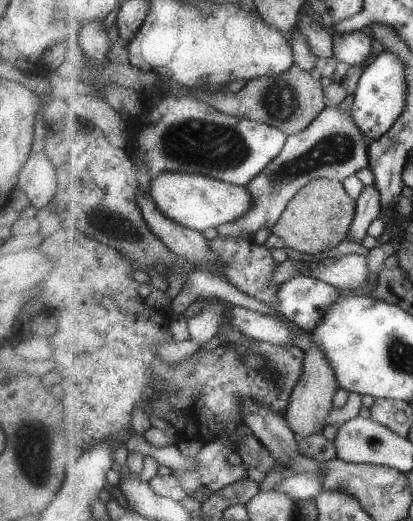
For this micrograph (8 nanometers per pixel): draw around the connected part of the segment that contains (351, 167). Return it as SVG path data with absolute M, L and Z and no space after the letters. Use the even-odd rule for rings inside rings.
M325 107L309 127L296 135L289 135L281 154L246 185L254 198L250 211L232 223L218 226L218 234L224 237L251 237L252 240L261 228L272 232L291 199L306 184L321 177L345 183L357 170L370 166L370 147L363 137L364 132L351 114L345 114L341 108Z

